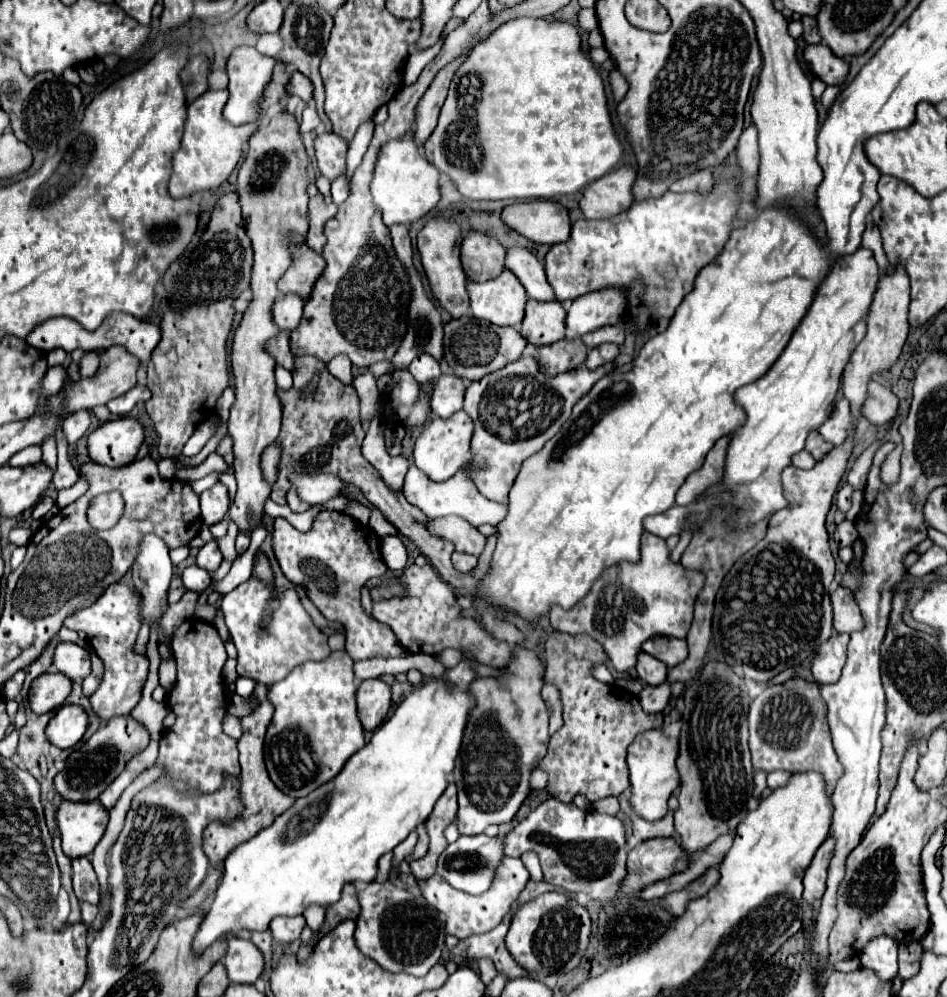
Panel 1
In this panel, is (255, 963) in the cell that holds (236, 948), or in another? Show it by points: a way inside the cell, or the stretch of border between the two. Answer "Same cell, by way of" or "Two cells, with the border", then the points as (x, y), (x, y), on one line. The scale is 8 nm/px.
Same cell, by way of (246, 952)

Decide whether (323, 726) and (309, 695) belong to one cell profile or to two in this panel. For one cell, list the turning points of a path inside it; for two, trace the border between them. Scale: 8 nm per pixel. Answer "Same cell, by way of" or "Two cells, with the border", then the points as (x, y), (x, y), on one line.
Same cell, by way of (315, 711)

